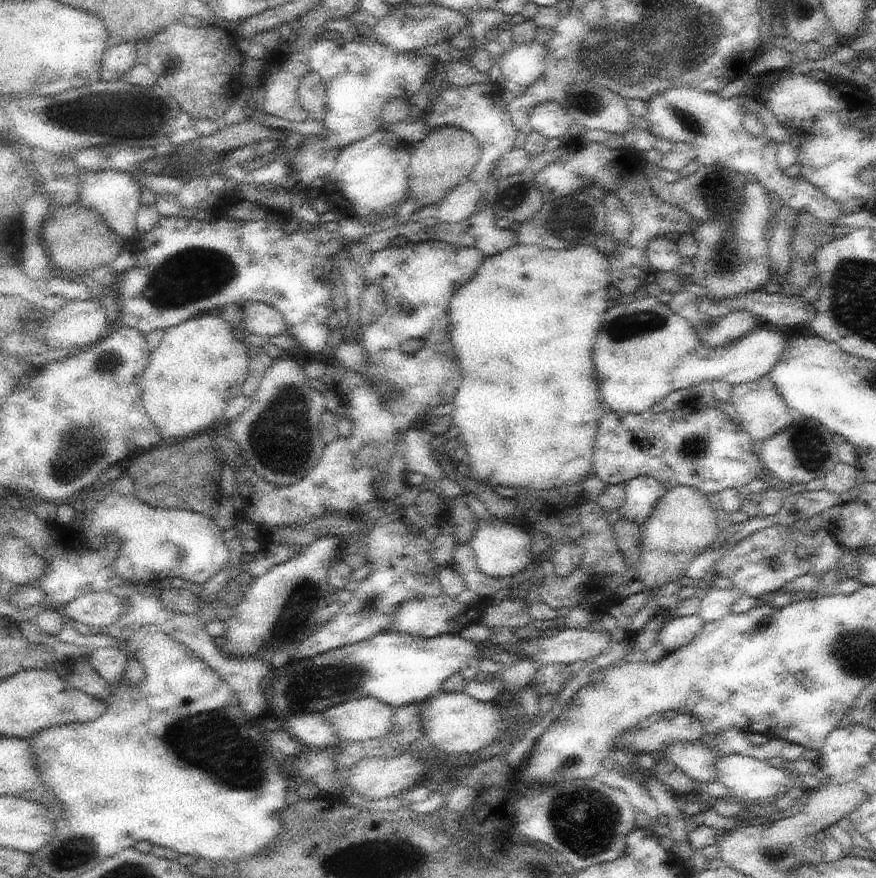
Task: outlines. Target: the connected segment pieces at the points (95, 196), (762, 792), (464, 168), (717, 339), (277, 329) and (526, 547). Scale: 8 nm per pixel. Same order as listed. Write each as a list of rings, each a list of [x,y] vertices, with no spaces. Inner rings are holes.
[[[88,170],[80,174],[80,198],[86,198],[86,206],[93,208],[104,218],[108,226],[128,243],[136,236],[136,214],[143,205],[141,184],[122,170]]]
[[[729,751],[728,755],[723,755],[722,760],[716,764],[716,774],[718,774],[716,781],[722,782],[723,786],[726,786],[734,796],[743,798],[747,804],[770,803],[771,798],[790,792],[790,788],[797,782],[783,769],[770,766],[764,759],[752,757],[748,751]]]
[[[440,126],[430,130],[412,152],[409,192],[416,200],[416,211],[430,205],[440,204],[448,192],[470,178],[482,154],[482,147],[476,138],[466,130],[454,126]]]
[[[742,310],[716,318],[699,315],[692,324],[704,346],[718,348],[718,346],[728,346],[730,342],[736,342],[744,335],[755,331],[762,322],[752,312]]]
[[[242,302],[241,334],[257,334],[266,338],[272,338],[285,333],[289,328],[284,316],[279,310],[272,308],[264,302]]]
[[[491,518],[479,520],[472,538],[468,544],[472,547],[478,568],[492,576],[492,578],[505,578],[512,574],[519,576],[522,570],[527,572],[529,567],[536,563],[533,553],[533,536],[530,530],[508,523],[502,518]]]

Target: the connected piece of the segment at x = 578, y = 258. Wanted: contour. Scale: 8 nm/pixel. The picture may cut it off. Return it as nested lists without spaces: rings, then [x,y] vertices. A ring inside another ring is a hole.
[[[596,244],[578,245],[570,250],[554,250],[540,245],[518,245],[492,257],[484,257],[476,276],[466,286],[454,292],[454,298],[450,302],[450,328],[452,328],[450,342],[458,358],[458,364],[462,366],[464,380],[458,386],[456,398],[451,402],[454,404],[451,418],[453,424],[460,429],[460,436],[469,456],[467,466],[472,470],[476,481],[484,482],[488,487],[510,486],[545,491],[564,485],[582,484],[587,478],[597,476],[594,470],[594,444],[606,405],[596,380],[593,352],[600,327],[604,322],[604,314],[610,308],[608,298],[612,272],[610,267],[608,256],[600,252]]]

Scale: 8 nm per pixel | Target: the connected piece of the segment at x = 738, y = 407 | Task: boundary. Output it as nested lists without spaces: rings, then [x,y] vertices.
[[[768,375],[762,376],[756,381],[734,385],[728,407],[750,438],[763,442],[776,436],[778,432],[782,432],[784,426],[792,424],[790,414],[794,414]]]

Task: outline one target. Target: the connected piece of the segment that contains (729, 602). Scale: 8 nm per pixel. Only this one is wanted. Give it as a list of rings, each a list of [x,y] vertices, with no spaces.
[[[712,587],[701,601],[700,618],[707,623],[712,622],[733,612],[736,600],[741,593],[733,588],[731,590]]]

